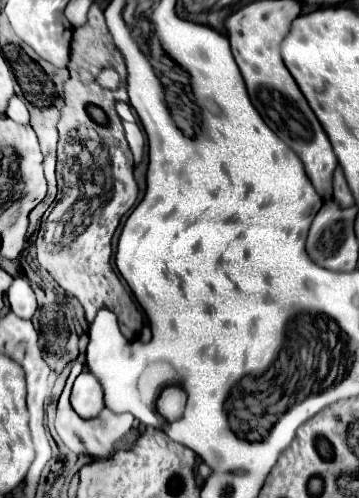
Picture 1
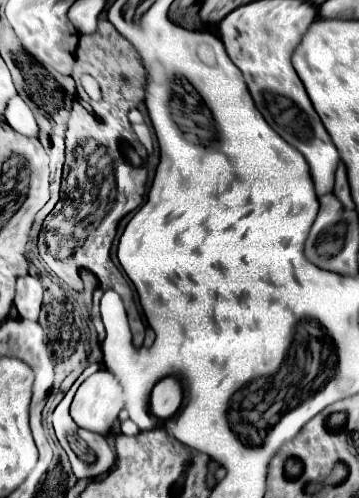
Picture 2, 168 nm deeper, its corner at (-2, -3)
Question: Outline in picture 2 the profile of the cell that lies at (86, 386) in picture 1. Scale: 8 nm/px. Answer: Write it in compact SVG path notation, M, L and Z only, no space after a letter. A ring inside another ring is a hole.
M105 369L87 377L71 403L73 421L101 435L107 435L123 409L123 391L115 377Z

